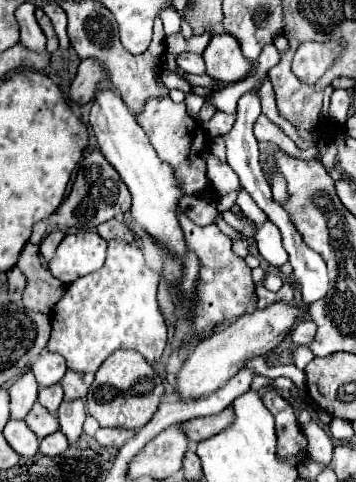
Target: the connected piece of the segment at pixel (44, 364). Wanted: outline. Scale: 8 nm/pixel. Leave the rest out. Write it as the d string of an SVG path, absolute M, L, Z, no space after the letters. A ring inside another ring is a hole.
M45 351L33 363L31 371L37 377L39 387L49 387L49 385L55 385L55 383L59 383L63 379L67 367L65 367L65 359L61 355L55 355L55 353Z

